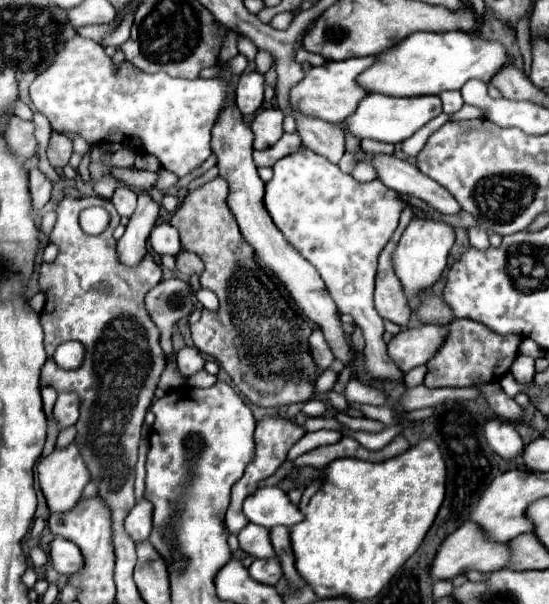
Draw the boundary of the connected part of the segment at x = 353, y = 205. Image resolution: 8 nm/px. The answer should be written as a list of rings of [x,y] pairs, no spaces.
[[[302,146],[294,154],[278,160],[278,164],[274,164],[272,170],[274,170],[274,178],[266,184],[264,204],[266,204],[266,210],[272,216],[274,224],[284,234],[286,242],[292,244],[318,270],[318,274],[326,282],[330,296],[338,304],[338,310],[352,316],[354,322],[358,324],[358,328],[362,330],[364,340],[366,340],[366,348],[364,348],[366,370],[376,378],[400,380],[402,372],[398,370],[398,366],[394,362],[390,362],[386,342],[382,340],[384,322],[374,308],[372,294],[374,294],[374,276],[376,276],[378,254],[386,246],[386,242],[392,238],[392,234],[398,226],[400,214],[408,204],[400,198],[398,192],[386,188],[380,180],[372,180],[372,182],[364,182],[364,184],[356,182],[352,176],[342,174],[336,164],[332,164],[330,160],[312,152],[306,146]]]

